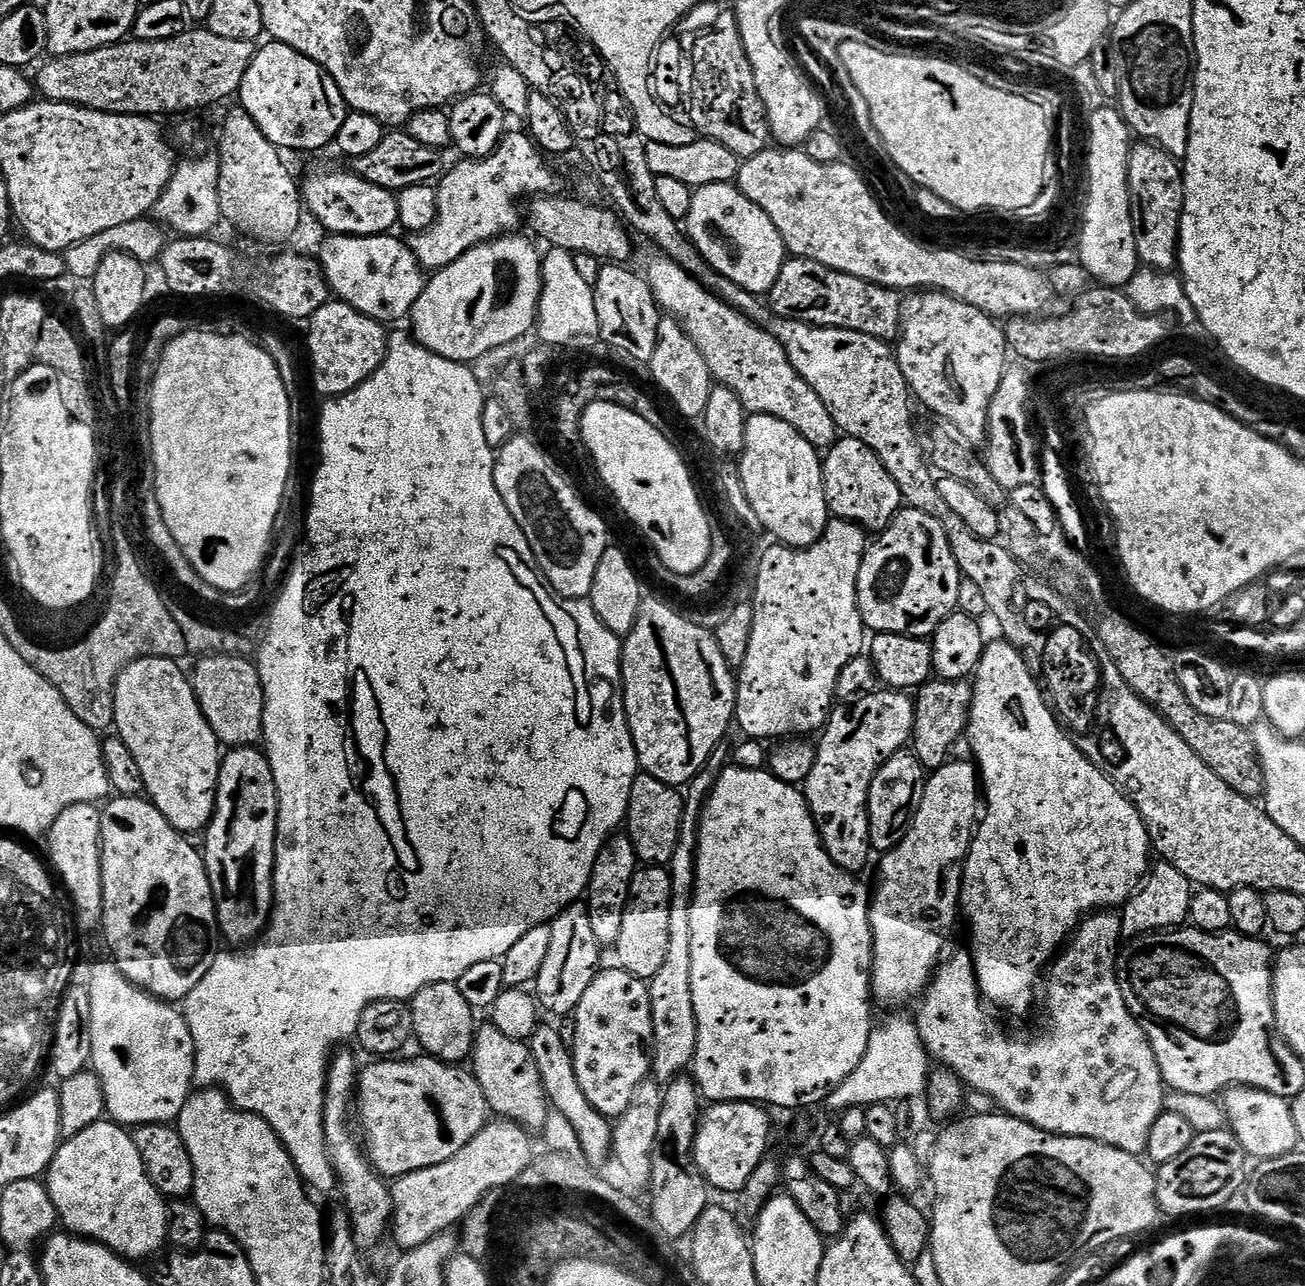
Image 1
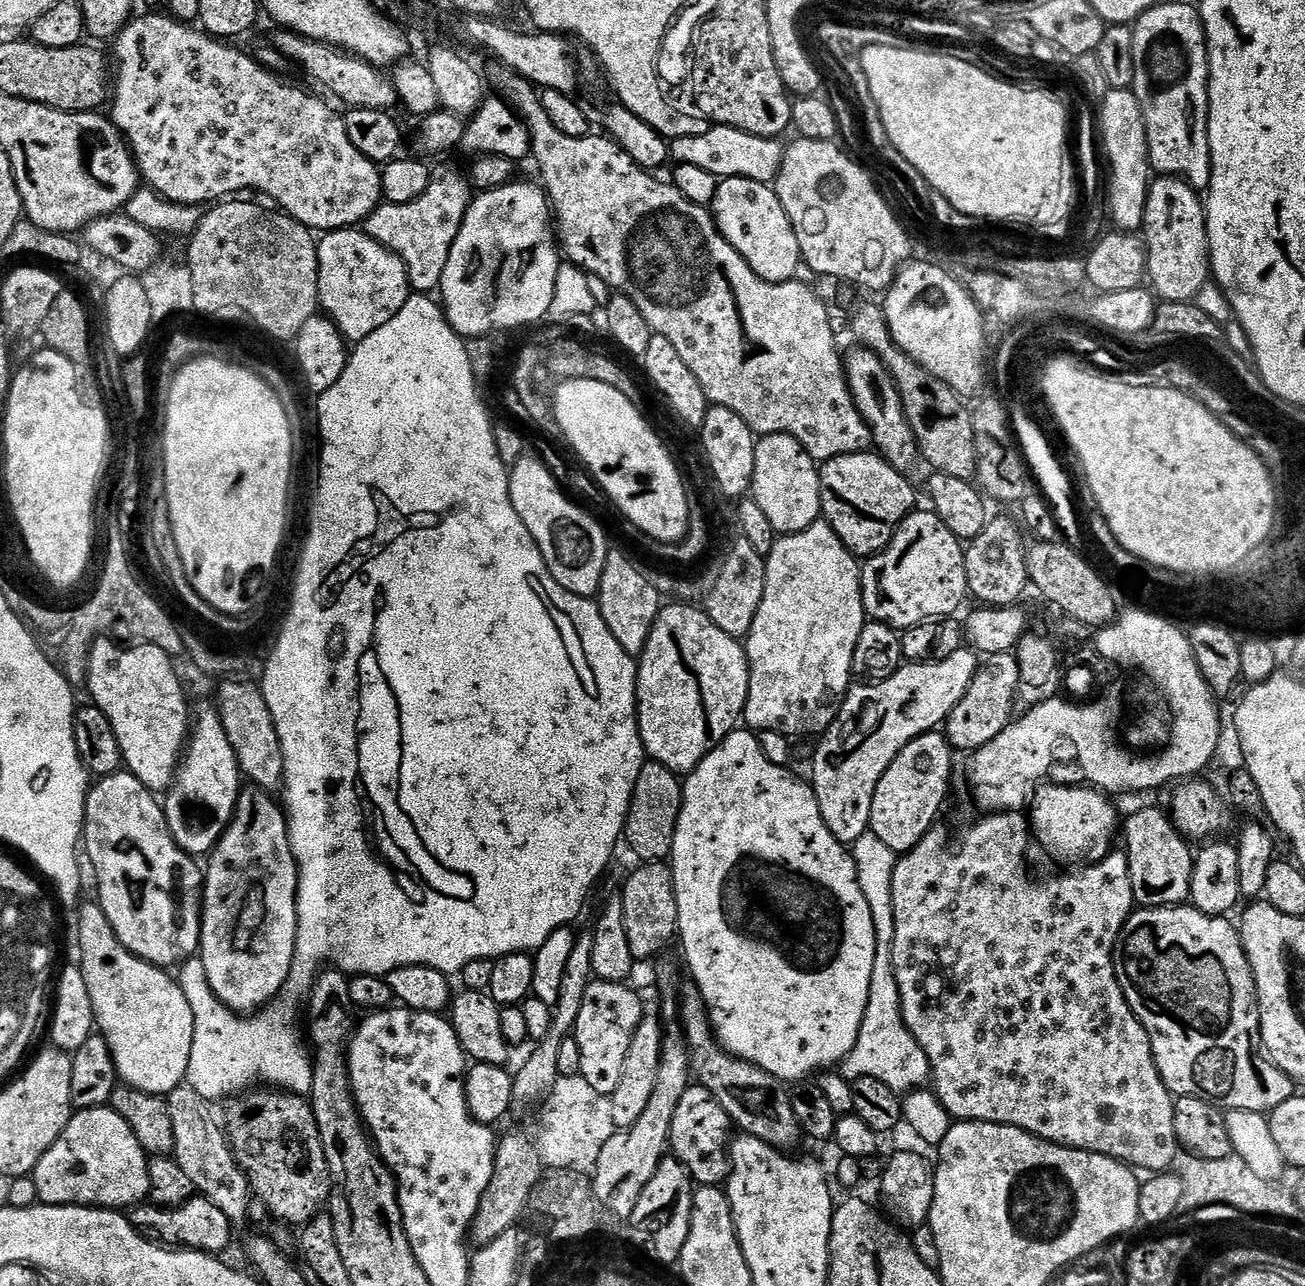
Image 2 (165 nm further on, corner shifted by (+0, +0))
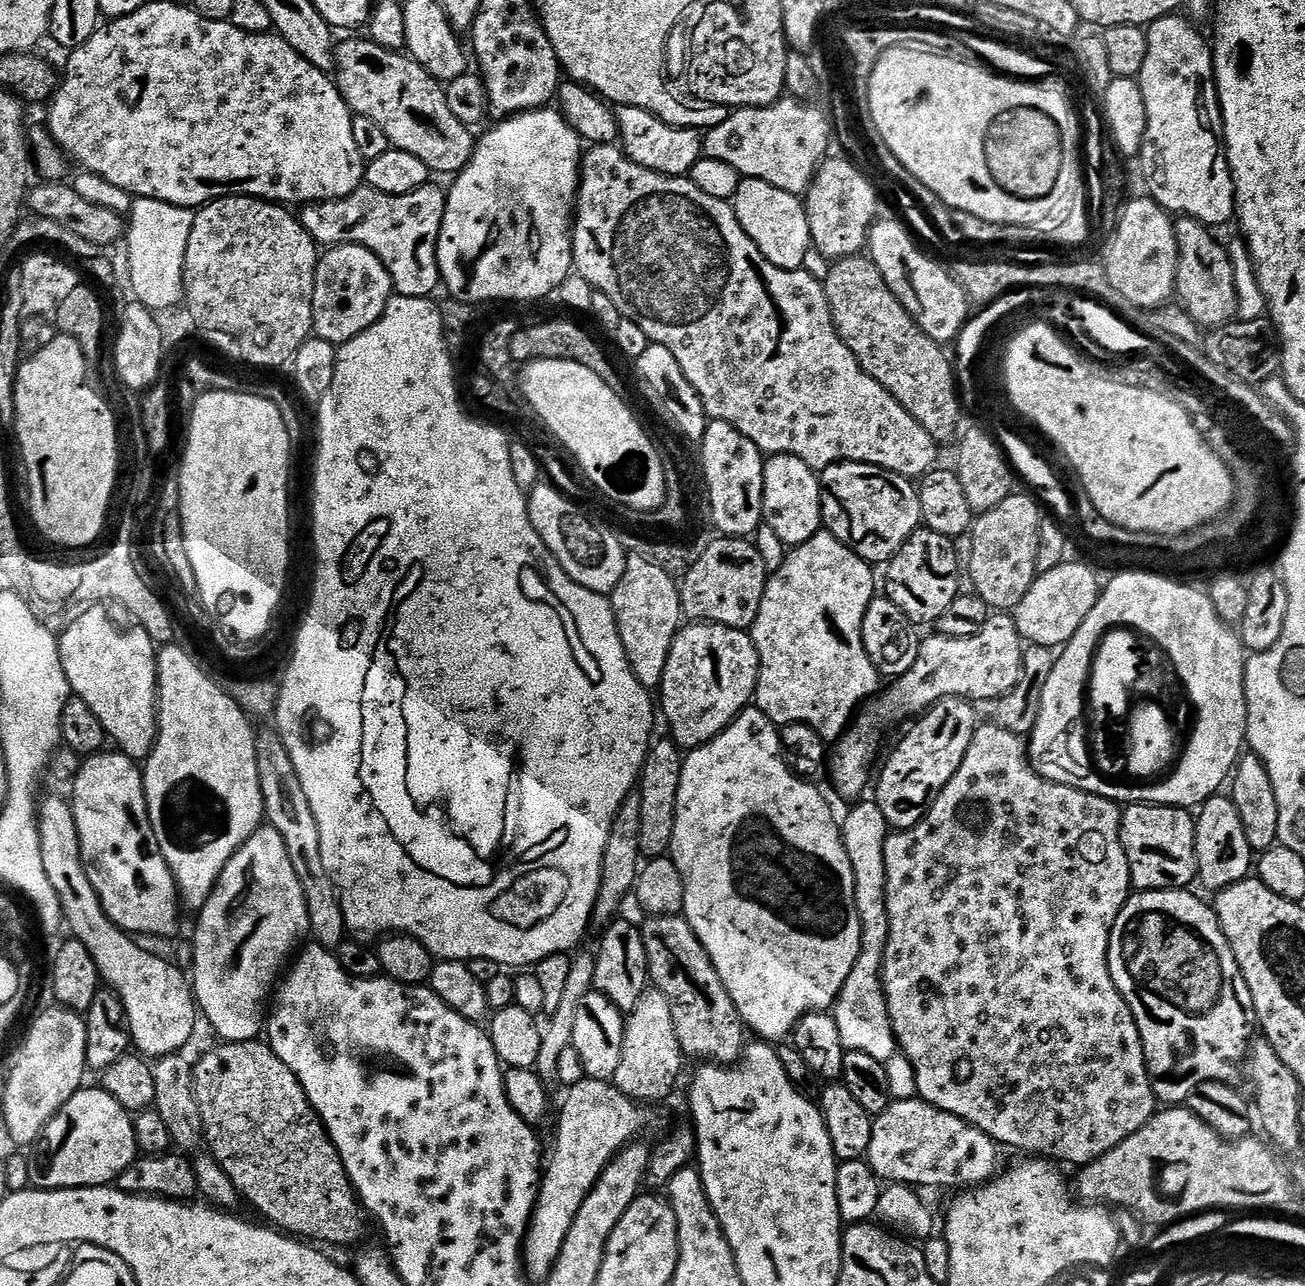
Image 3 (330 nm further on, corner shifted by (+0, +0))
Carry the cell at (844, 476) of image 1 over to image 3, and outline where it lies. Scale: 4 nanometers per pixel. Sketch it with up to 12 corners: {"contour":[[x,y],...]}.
{"contour":[[877,464],[819,473],[823,527],[873,566],[921,527],[917,485]]}

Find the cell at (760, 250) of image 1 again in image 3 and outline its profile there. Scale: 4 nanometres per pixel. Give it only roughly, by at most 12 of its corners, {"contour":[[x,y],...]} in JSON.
{"contour":[[741,179],[746,234],[774,266],[805,267],[813,251],[805,201]]}

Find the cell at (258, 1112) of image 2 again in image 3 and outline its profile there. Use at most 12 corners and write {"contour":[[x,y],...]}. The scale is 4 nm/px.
{"contour":[[259,1039],[198,1064],[206,1144],[269,1225],[358,1243],[362,1205]]}

